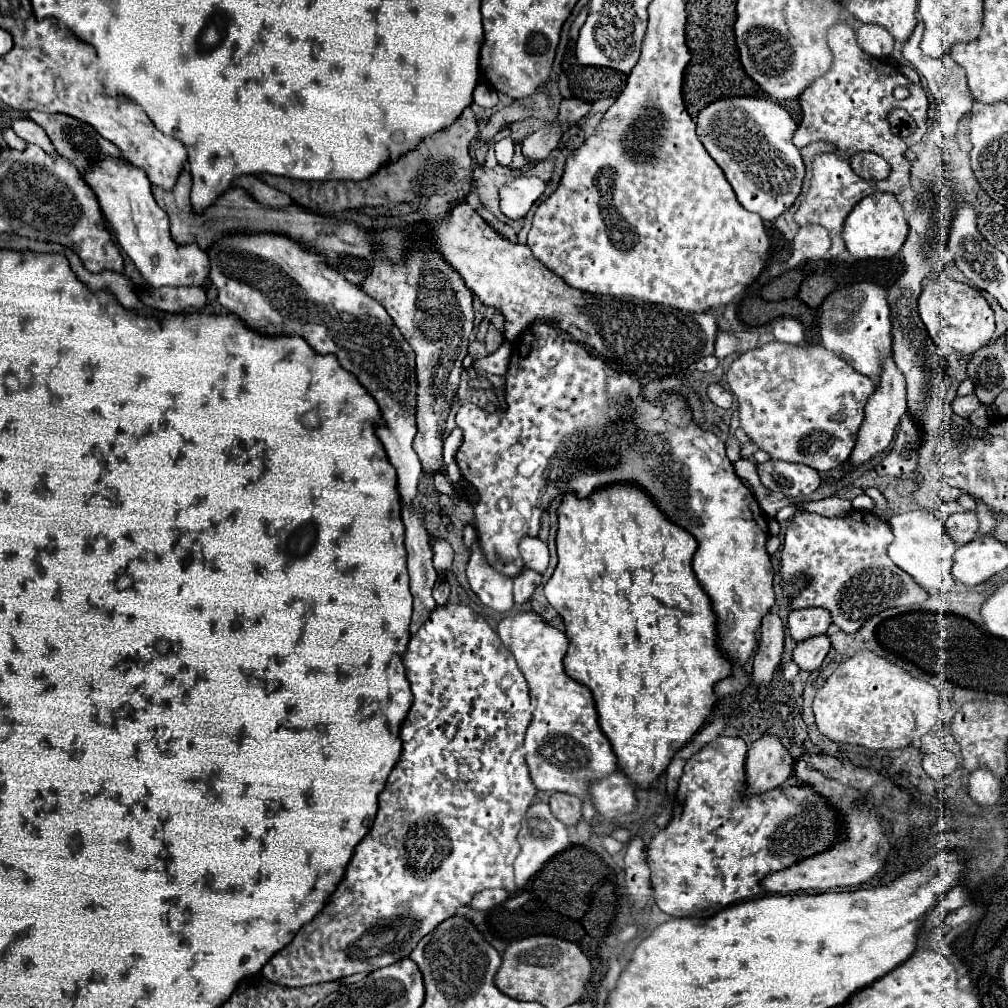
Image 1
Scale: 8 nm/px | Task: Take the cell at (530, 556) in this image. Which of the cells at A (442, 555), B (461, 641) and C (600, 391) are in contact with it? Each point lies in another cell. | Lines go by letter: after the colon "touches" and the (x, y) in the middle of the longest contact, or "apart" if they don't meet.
A: apart
B: apart
C: touches (519, 550)

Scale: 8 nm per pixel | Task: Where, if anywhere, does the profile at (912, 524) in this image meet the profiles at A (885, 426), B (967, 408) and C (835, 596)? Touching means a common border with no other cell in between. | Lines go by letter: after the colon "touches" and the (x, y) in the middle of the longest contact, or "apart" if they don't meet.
A: apart
B: apart
C: touches (896, 564)

